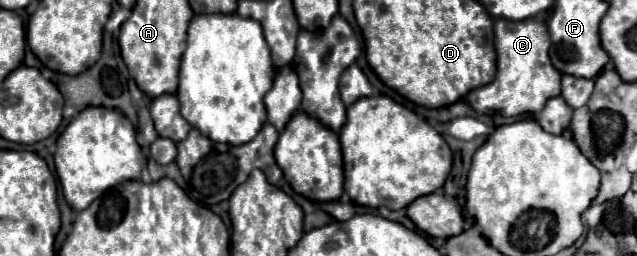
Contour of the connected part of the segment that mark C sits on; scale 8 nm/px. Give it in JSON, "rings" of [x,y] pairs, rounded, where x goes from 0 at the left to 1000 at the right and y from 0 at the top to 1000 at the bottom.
{"rings":[[[837,70],[805,86],[805,78],[777,78],[777,195],[780,195],[780,297],[771,328],[739,352],[733,367],[736,414],[749,445],[783,438],[786,453],[815,453],[815,445],[843,445],[852,430],[852,406],[878,375],[881,359],[881,289],[868,266],[862,234],[859,102]]]}

